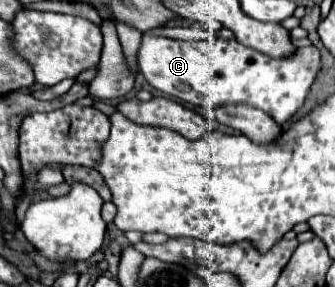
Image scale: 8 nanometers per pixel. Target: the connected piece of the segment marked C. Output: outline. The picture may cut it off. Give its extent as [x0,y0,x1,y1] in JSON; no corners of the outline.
[137,35,319,123]

